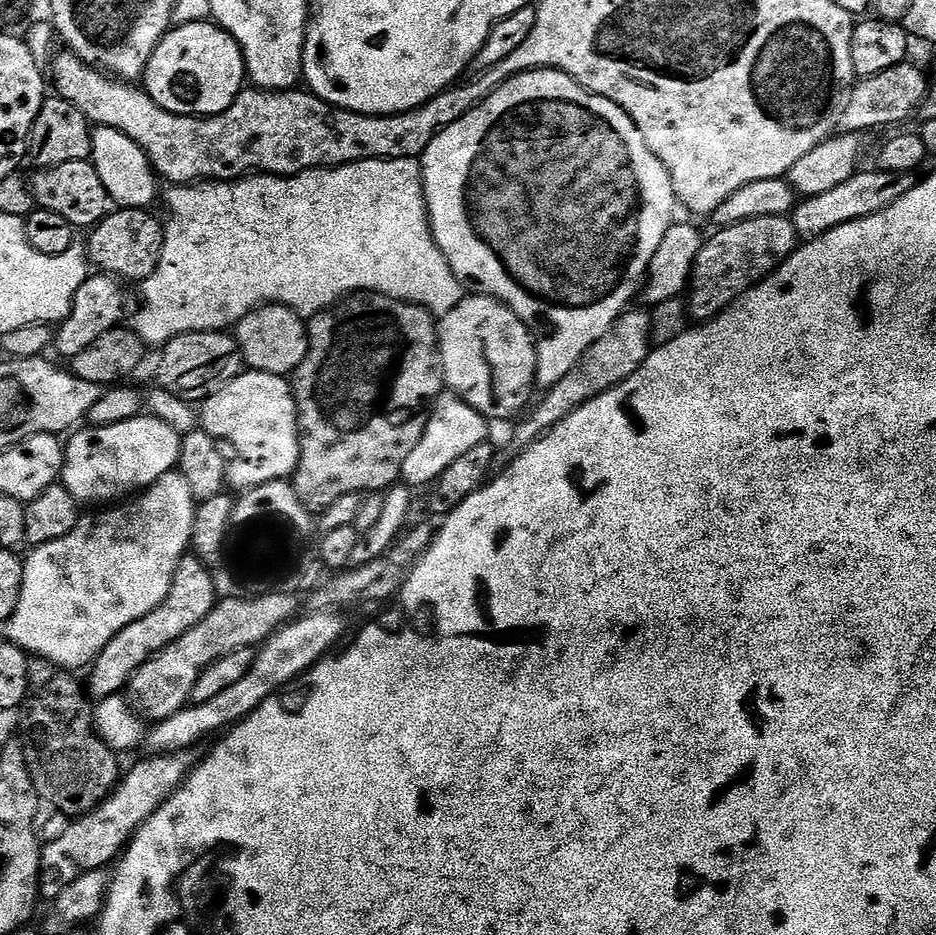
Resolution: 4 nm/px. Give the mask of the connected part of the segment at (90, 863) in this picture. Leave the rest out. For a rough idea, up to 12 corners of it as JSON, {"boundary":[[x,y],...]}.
{"boundary":[[196,748],[148,754],[40,854],[41,897],[107,869],[183,786]]}

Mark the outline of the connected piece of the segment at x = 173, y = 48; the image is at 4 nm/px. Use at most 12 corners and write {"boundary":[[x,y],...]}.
{"boundary":[[215,22],[177,24],[142,87],[179,116],[222,114],[244,55]]}

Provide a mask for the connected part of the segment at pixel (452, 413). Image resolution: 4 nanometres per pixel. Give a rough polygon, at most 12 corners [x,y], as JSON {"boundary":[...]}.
{"boundary":[[441,392],[400,480],[413,490],[473,446],[490,421],[455,392]]}

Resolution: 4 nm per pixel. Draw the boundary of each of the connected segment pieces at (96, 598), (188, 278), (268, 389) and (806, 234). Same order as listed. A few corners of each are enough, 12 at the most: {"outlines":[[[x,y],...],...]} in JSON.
{"outlines":[[[179,470],[24,560],[7,643],[87,669],[168,597]],[[419,159],[167,189],[134,331],[464,299]],[[241,371],[198,408],[232,444],[227,487],[288,480],[300,461],[285,377]],[[858,170],[790,213],[807,242],[910,194],[910,172]]]}

